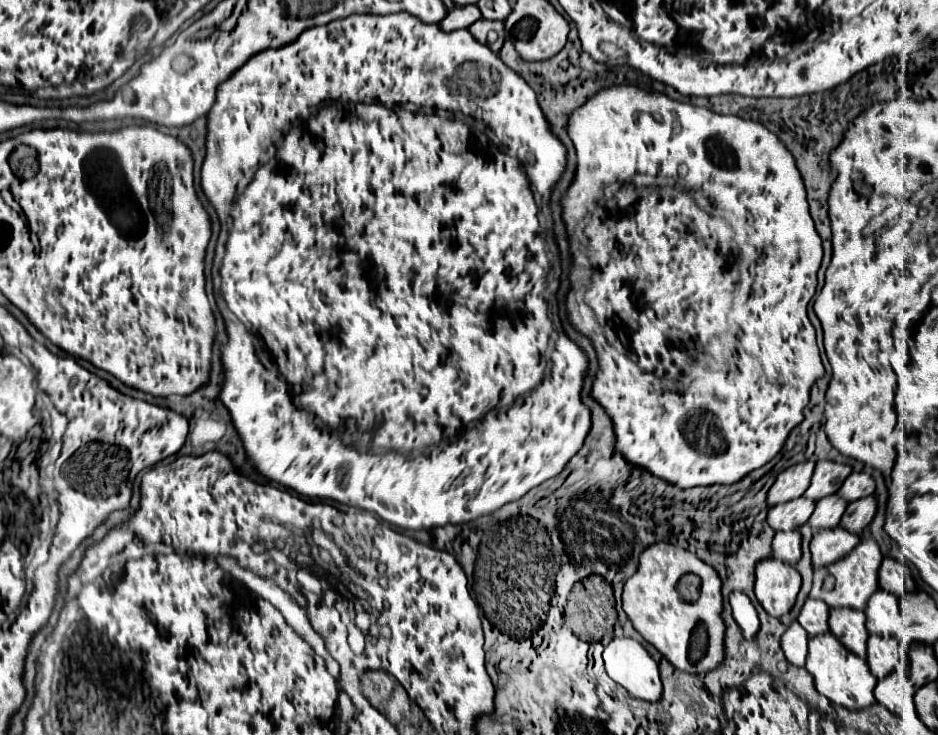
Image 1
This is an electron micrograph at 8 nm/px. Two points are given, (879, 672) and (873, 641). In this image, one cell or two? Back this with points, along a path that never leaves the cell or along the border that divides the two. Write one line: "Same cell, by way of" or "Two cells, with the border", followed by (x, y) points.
Same cell, by way of (880, 659)

